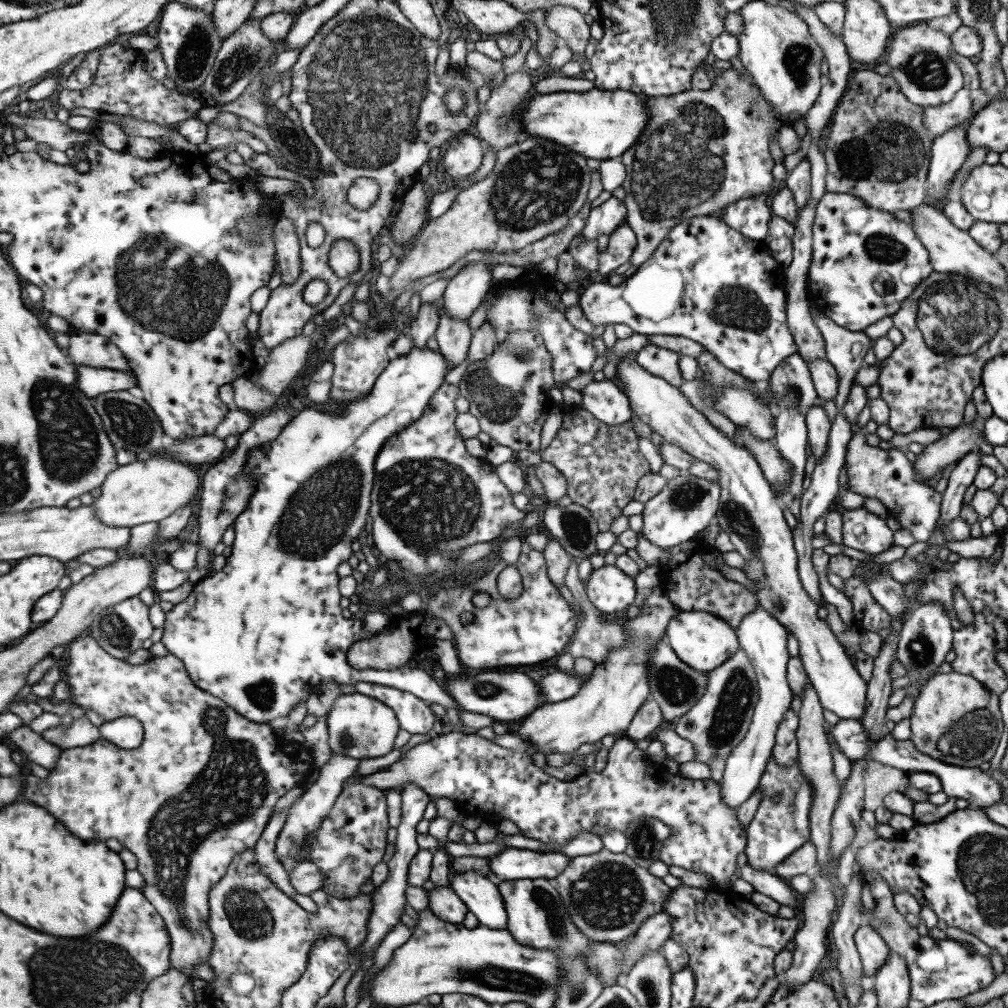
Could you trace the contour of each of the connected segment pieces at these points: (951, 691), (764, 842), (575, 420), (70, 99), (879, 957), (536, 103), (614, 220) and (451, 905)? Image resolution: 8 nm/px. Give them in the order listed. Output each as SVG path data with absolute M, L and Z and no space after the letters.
M949 672L935 674L925 686L919 686L919 696L907 718L911 724L909 742L917 752L957 768L979 768L983 762L989 762L995 756L999 746L1003 724L999 712L999 696L985 688L979 680Z
M769 756L769 762L765 764L765 772L759 778L757 790L759 794L759 806L753 816L753 820L747 826L747 844L745 844L745 858L751 868L765 870L769 874L775 872L775 868L785 862L785 858L795 852L799 846L803 846L809 840L809 808L813 800L813 790L809 782L801 776L799 764L791 764L791 768L781 768L775 764L775 760Z
M563 406L563 420L561 428L557 430L553 442L547 450L541 452L541 460L551 462L567 480L567 496L573 500L573 504L585 506L591 516L597 520L599 532L609 532L609 526L615 518L621 516L621 510L633 500L637 480L645 474L649 474L649 464L637 450L637 438L633 432L631 422L623 422L617 426L609 426L593 418L587 410L579 410L577 406Z
M125 40L115 42L103 50L99 72L95 76L95 84L89 90L63 90L59 94L59 102L65 110L73 108L91 108L107 114L127 114L145 122L157 122L159 126L179 126L185 120L193 120L201 108L205 108L203 100L183 94L179 88L169 90L163 82L155 80L145 70L145 52L131 48Z
M861 924L859 926L859 930L853 934L853 942L855 942L857 952L859 952L859 958L861 958L863 974L873 978L873 974L887 962L889 952L891 952L889 946L881 938L881 934L877 934L867 924Z
M597 88L587 92L537 94L523 114L523 124L533 136L549 138L585 158L597 158L601 162L607 158L619 158L627 148L631 148L645 130L647 120L649 114L643 94Z
M611 196L601 206L589 212L585 228L579 234L583 234L585 240L597 240L599 234L609 236L623 222L625 216L627 216L627 206Z
M455 876L449 878L447 888L435 888L433 892L429 892L429 908L445 922L463 924L471 910L461 900L461 896L453 892L453 882L455 882Z

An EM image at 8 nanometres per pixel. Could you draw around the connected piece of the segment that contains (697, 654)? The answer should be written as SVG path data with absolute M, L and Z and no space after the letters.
M681 610L665 628L665 642L675 652L675 656L691 666L697 672L713 672L713 668L725 664L729 656L733 656L739 650L739 640L735 630L721 620L719 616L713 616L705 610Z

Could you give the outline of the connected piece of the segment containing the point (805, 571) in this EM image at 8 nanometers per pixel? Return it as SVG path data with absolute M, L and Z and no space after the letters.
M815 306L809 308L809 314L811 314L811 320L813 320L815 328L819 330L819 334L821 334L821 338L823 338L823 342L825 342L825 360L837 370L837 376L839 376L837 394L835 394L835 400L833 400L833 402L835 402L835 410L837 410L839 414L837 414L835 420L831 422L831 432L829 432L829 440L827 440L827 452L825 452L825 456L823 456L821 460L817 460L817 466L815 466L811 478L809 478L811 484L809 484L809 488L807 488L807 490L803 492L803 496L801 496L801 516L799 516L799 522L797 522L795 530L793 530L793 548L795 548L795 554L797 554L797 572L799 572L799 580L801 580L803 588L805 588L805 592L807 592L807 596L809 596L811 600L815 600L817 606L823 606L823 604L821 604L821 590L819 590L819 574L817 574L817 572L813 570L813 566L811 566L811 554L813 554L811 540L815 538L811 526L813 526L813 522L815 522L819 516L823 516L823 514L829 512L827 506L831 504L833 498L837 498L837 496L841 494L841 488L839 488L839 484L837 484L837 482L839 482L839 472L841 472L841 468L845 466L845 448L847 448L847 442L849 442L851 436L853 436L853 432L851 432L851 422L845 422L845 420L843 420L841 408L843 408L843 404L845 404L845 400L847 400L847 396L849 396L849 390L851 390L851 386L853 386L855 372L857 372L861 366L865 366L865 364L863 364L863 356L869 352L871 340L869 340L863 332L849 332L849 330L845 330L845 328L839 328L833 320L825 318L823 314L819 314Z

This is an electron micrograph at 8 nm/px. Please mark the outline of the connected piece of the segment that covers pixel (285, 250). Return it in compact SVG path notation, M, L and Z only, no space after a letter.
M279 216L275 226L277 234L277 264L281 268L283 284L295 284L303 272L301 260L301 238L297 234L295 220L289 216Z

